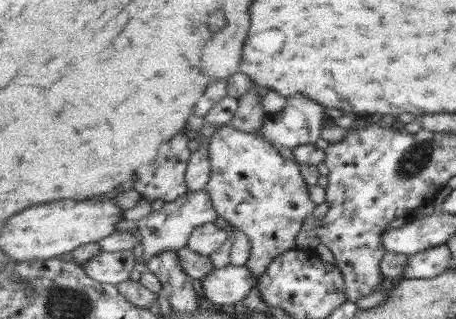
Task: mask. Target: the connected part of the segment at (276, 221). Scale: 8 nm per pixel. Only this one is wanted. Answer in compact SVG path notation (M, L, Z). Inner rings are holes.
M230 124L223 126L217 133L215 133L211 137L211 142L208 144L208 150L210 153L210 158L213 164L213 173L211 176L211 181L207 184L205 190L208 190L213 198L213 203L219 217L223 220L227 220L231 222L231 224L235 225L235 228L241 229L251 237L251 245L253 245L253 252L251 252L251 258L249 258L247 264L248 268L255 274L255 277L258 278L258 284L260 283L260 277L263 274L267 274L267 268L271 266L271 261L281 255L281 253L296 248L295 240L297 240L297 236L300 236L303 232L301 228L303 228L303 223L307 220L307 216L313 214L313 210L315 210L315 202L311 200L311 194L309 194L309 187L307 182L305 182L305 178L303 178L303 174L301 174L301 168L299 168L300 164L297 164L295 161L287 160L287 158L283 158L279 152L277 152L276 146L271 146L267 140L263 140L260 134L256 134L256 136L245 136L245 132L237 132L235 127L232 127Z

